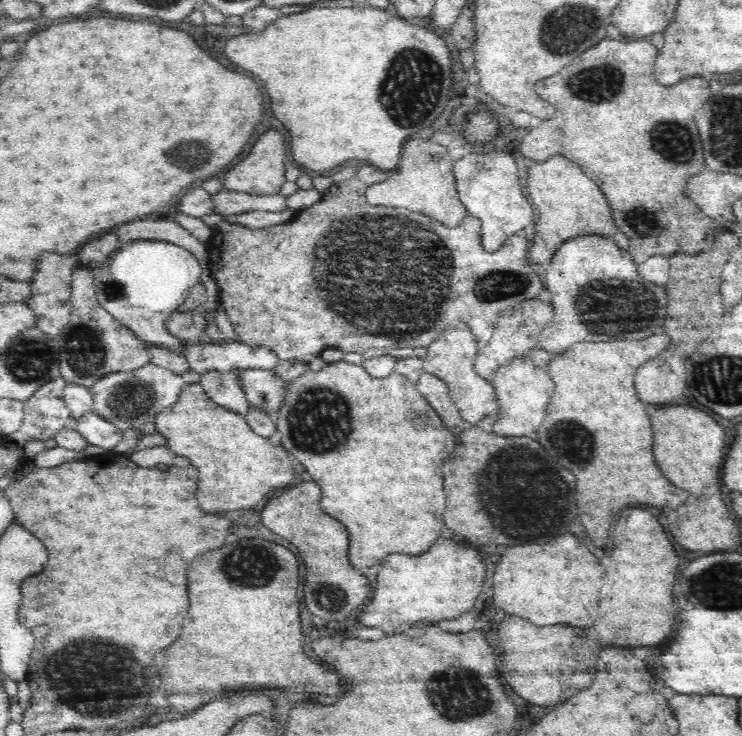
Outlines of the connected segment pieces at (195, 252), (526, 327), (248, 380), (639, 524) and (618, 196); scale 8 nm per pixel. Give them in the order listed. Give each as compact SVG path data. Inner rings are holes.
M173 217L138 220L138 222L122 224L116 232L122 238L121 244L138 240L164 241L190 252L204 269L209 267L210 258L207 244L196 239L194 234L190 234ZM124 236L128 236L128 240L124 240Z
M538 298L534 300L528 300L528 302L522 302L518 308L512 308L512 310L505 310L501 312L502 316L498 318L496 322L496 328L494 328L494 336L490 339L490 342L483 343L479 347L478 358L476 358L475 371L486 380L490 381L496 374L496 370L510 362L512 358L516 356L524 356L530 349L538 348L539 338L538 334L546 332L546 328L552 322L552 316L554 316L554 309L551 303L542 302ZM516 322L516 326L514 326Z
M244 369L241 372L241 385L247 393L251 406L261 408L268 414L274 414L280 408L280 402L286 394L287 386L272 370Z
M628 508L628 510L622 510L618 522L614 524L614 550L612 550L612 564L608 566L606 574L604 574L604 582L602 582L602 592L600 592L600 614L598 614L598 620L590 626L588 630L588 636L590 638L574 638L572 646L566 650L566 658L564 658L564 664L562 664L562 684L564 684L564 692L568 690L568 696L570 696L570 688L572 690L582 690L582 688L588 688L594 680L594 674L596 674L596 660L598 660L598 654L600 650L606 646L606 644L612 644L612 646L652 646L652 644L660 644L670 632L672 632L672 626L674 626L674 610L672 610L672 588L676 584L676 574L678 574L678 554L674 552L674 546L670 544L664 528L660 526L660 522L646 510L640 510L640 508Z
M604 38L600 44L568 64L562 72L536 84L538 96L555 106L555 115L543 119L536 128L528 129L520 143L520 152L527 162L541 163L564 152L568 160L577 164L600 186L612 206L613 219L619 231L629 239L627 250L638 264L659 255L672 257L677 253L685 253L697 256L715 243L720 228L720 224L706 216L684 192L690 174L694 176L704 168L702 142L694 116L710 98L710 86L698 76L686 78L670 88L658 84L652 72L656 54L656 46L646 42L646 38L636 38L636 42ZM680 206L684 206L684 228L678 228L678 222L672 220L678 218L676 212Z

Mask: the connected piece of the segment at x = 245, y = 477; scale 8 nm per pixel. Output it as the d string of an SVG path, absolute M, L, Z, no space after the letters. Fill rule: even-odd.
M186 383L174 406L162 409L155 418L156 432L167 440L167 445L174 454L186 456L198 470L198 502L202 510L240 510L256 506L264 496L278 488L286 488L294 480L294 468L290 455L282 446L272 444L268 438L255 433L248 424L247 418L216 404L203 389L200 383Z

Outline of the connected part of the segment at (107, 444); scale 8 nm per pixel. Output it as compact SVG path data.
M95 410L80 416L77 421L77 431L89 444L101 446L111 452L122 440L122 431L109 420L102 418Z

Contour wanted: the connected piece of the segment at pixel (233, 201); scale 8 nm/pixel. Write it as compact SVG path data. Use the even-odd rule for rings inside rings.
M224 188L212 195L213 212L220 214L222 217L230 216L231 214L242 214L250 212L250 210L280 212L281 210L286 210L286 197L288 196L280 193L257 195Z

